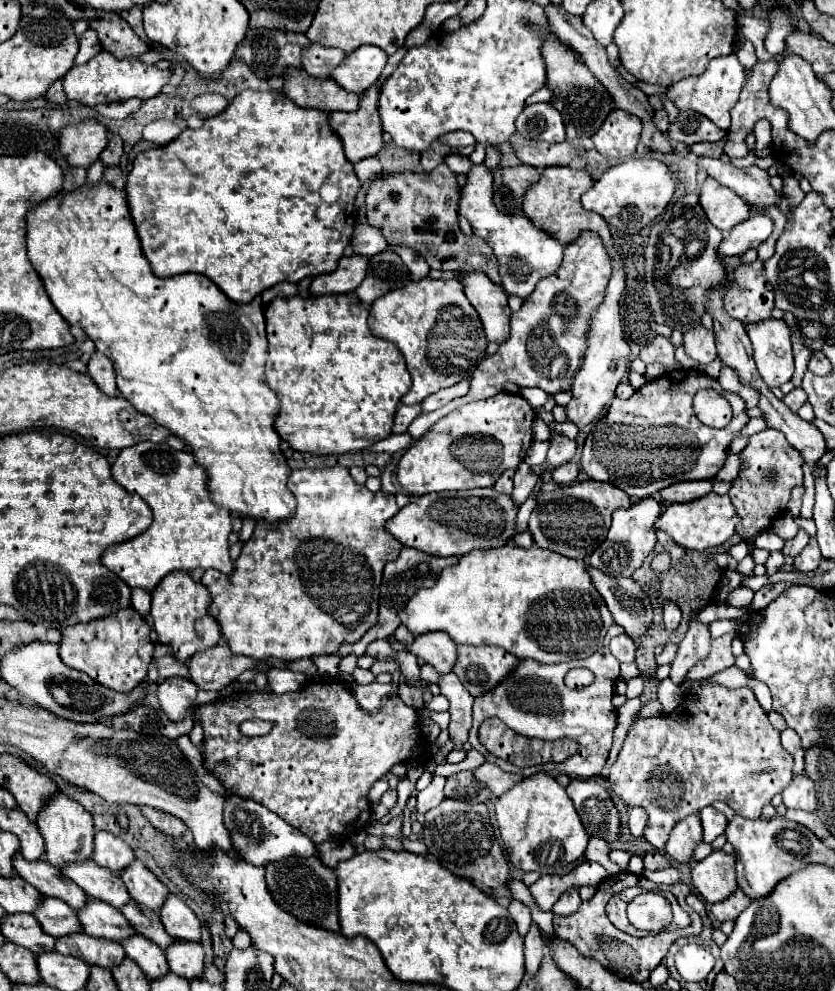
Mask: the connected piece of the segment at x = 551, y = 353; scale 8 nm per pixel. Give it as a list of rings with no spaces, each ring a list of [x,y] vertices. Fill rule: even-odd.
[[[582,233],[574,245],[564,249],[564,261],[558,271],[552,277],[540,281],[534,293],[524,299],[520,311],[512,313],[510,339],[476,367],[470,379],[470,393],[436,411],[422,413],[410,424],[408,433],[418,440],[452,410],[462,407],[468,401],[488,399],[504,391],[504,383],[514,383],[520,389],[540,387],[550,395],[570,391],[586,351],[586,331],[592,311],[602,303],[608,279],[610,261],[600,237],[596,237],[596,233]]]

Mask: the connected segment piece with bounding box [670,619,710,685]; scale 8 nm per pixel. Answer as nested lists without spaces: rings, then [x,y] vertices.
[[[696,619],[690,621],[690,629],[684,635],[684,639],[678,645],[678,653],[672,661],[672,671],[670,671],[670,679],[676,685],[682,685],[688,671],[700,661],[706,659],[710,653],[710,633],[708,633],[708,625],[698,623]]]

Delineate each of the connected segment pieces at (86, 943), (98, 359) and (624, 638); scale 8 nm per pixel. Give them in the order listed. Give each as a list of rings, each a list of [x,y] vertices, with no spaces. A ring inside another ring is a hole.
[[[86,933],[56,939],[56,951],[78,957],[90,967],[98,965],[104,969],[118,967],[126,957],[122,945],[116,945],[114,941],[100,941],[96,937],[88,937]]]
[[[94,351],[90,361],[88,361],[88,377],[92,377],[92,381],[98,385],[98,389],[108,395],[108,397],[116,397],[118,389],[116,389],[116,379],[114,379],[114,367],[112,361],[108,361],[108,357],[104,357],[102,353]]]
[[[618,635],[610,641],[610,653],[620,661],[620,663],[632,663],[636,655],[636,647],[628,635]]]

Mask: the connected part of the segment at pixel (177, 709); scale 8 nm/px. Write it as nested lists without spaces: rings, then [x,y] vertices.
[[[168,677],[158,685],[158,701],[160,701],[160,709],[166,713],[166,717],[170,721],[180,721],[190,703],[196,699],[196,691],[198,687],[184,677]]]

